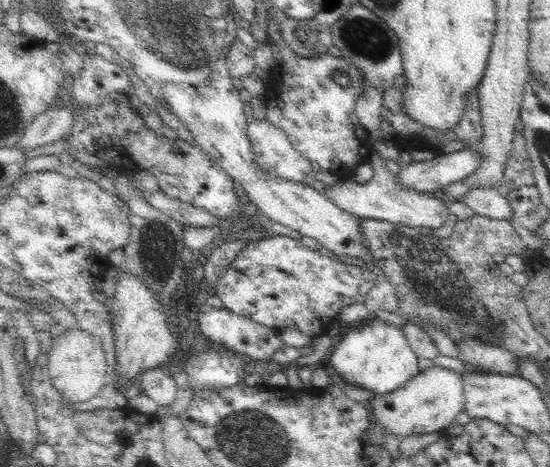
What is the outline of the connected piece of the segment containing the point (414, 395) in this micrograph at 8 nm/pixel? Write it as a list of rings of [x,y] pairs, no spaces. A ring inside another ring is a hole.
[[[432,365],[421,370],[392,392],[376,395],[368,402],[374,422],[399,438],[409,434],[432,434],[455,422],[456,415],[464,412],[464,387],[461,374],[454,369]]]

